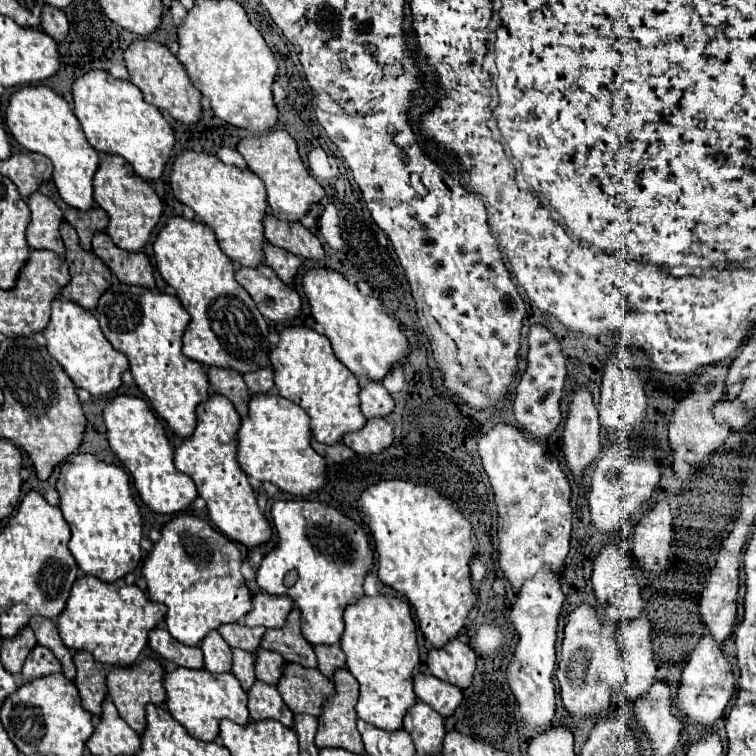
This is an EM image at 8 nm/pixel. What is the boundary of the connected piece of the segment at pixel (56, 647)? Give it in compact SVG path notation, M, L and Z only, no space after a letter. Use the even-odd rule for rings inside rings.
M34 616L34 618L30 618L30 624L28 624L28 626L34 630L38 644L50 648L50 650L54 652L54 656L62 662L66 678L74 680L76 668L74 668L74 664L72 664L72 652L70 652L70 650L64 646L64 642L58 638L58 630L56 630L54 622L52 622L50 618L44 618L44 616Z

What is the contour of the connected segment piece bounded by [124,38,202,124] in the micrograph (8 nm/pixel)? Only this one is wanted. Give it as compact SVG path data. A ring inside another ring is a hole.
M144 38L134 40L124 52L124 62L128 68L130 82L140 88L148 104L154 104L160 110L168 110L172 118L184 124L192 124L200 118L202 94L192 86L184 66L176 60L176 56L168 48L164 48L160 42L144 40Z

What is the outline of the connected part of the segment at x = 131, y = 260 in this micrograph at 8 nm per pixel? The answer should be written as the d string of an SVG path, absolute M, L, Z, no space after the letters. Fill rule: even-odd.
M106 232L94 234L92 250L96 252L96 256L104 260L104 264L112 270L112 274L118 280L146 288L156 288L152 276L152 264L144 252L128 252L118 248Z

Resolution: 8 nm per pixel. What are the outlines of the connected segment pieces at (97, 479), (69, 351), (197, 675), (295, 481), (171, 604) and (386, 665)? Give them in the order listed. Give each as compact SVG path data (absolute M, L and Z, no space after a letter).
M76 454L76 458L60 466L56 490L60 494L60 510L72 530L68 548L80 570L102 582L114 582L132 572L142 558L142 520L128 474L92 454Z
M56 296L52 300L50 322L42 334L46 338L48 352L64 366L64 372L78 388L88 390L92 396L106 396L122 384L120 376L128 368L126 356L112 348L112 344L104 338L98 320L88 310L82 310L82 306L74 306L74 302Z
M178 666L172 672L164 674L166 690L166 708L168 712L198 740L212 742L218 736L218 724L222 718L230 718L238 724L248 724L248 696L240 688L240 682L234 674L210 674L206 668L190 670Z
M250 394L248 414L240 420L236 458L240 468L258 482L268 480L294 496L308 496L326 482L326 464L310 446L310 418L294 402L280 394Z
M182 512L176 514L164 528L160 530L160 540L154 542L152 550L144 558L142 564L142 576L148 584L148 594L152 602L166 604L166 630L182 644L186 646L198 646L200 640L210 632L216 630L224 622L238 622L244 618L244 614L252 608L252 594L246 586L244 576L240 574L242 556L234 542L230 542L226 536L216 532L206 520Z
M366 596L358 598L356 604L346 606L344 610L344 634L340 638L340 648L346 654L346 668L360 684L360 698L356 704L358 718L374 724L382 730L398 730L402 726L402 718L406 710L416 702L416 694L412 688L412 670L420 662L420 654L416 648L416 624L412 620L412 612L408 602L398 596Z

